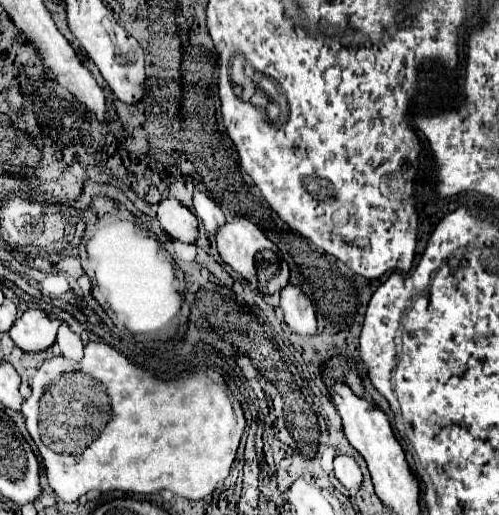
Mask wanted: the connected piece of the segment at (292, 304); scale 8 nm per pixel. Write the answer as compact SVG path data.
M288 283L280 291L280 307L284 311L286 325L300 335L314 335L316 333L316 313L312 301L302 293L300 285Z

